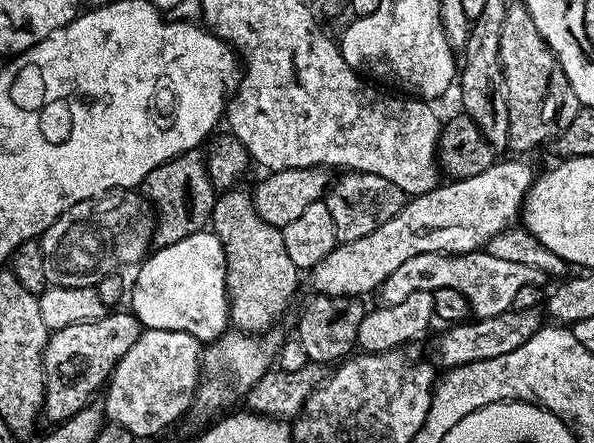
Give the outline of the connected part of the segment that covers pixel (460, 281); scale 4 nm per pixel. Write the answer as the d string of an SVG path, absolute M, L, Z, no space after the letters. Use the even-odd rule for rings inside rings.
M485 250L476 252L433 252L432 254L416 254L416 258L408 258L388 278L384 278L380 289L382 304L404 302L410 294L417 292L435 292L441 288L460 290L464 298L468 298L470 311L477 319L492 318L496 314L504 314L514 307L514 299L523 286L541 285L543 273L523 263L508 262L507 259L492 258Z

